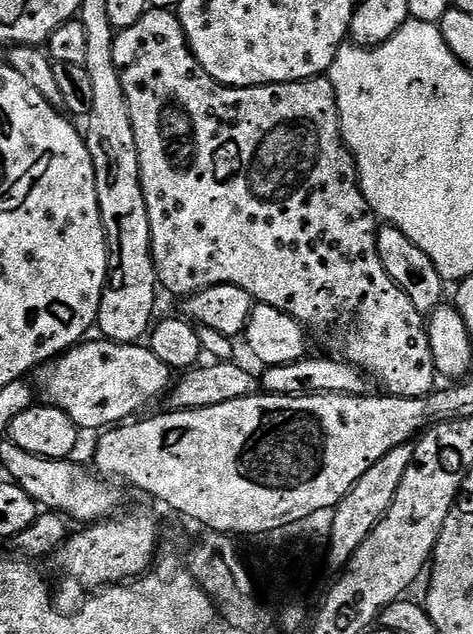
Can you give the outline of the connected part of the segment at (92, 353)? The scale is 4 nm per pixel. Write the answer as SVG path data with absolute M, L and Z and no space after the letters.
M82 341L48 363L49 386L44 401L65 410L82 431L104 431L140 415L148 402L170 389L171 371L148 345L131 342Z

